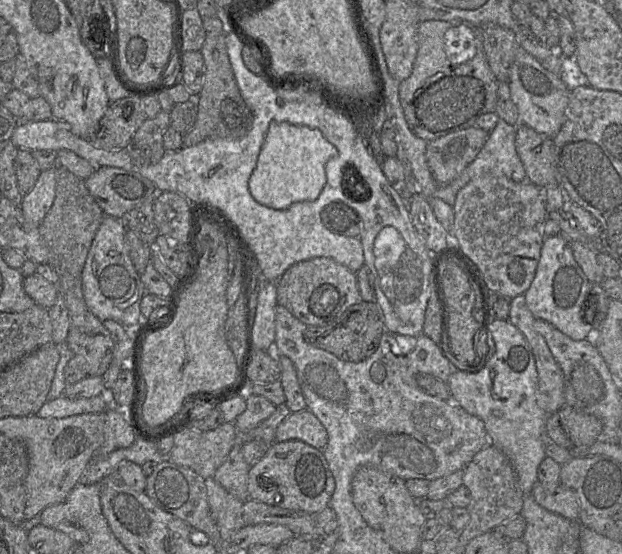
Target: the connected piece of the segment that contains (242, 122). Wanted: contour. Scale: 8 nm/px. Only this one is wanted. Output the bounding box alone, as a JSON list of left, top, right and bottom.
[183,33,252,146]

